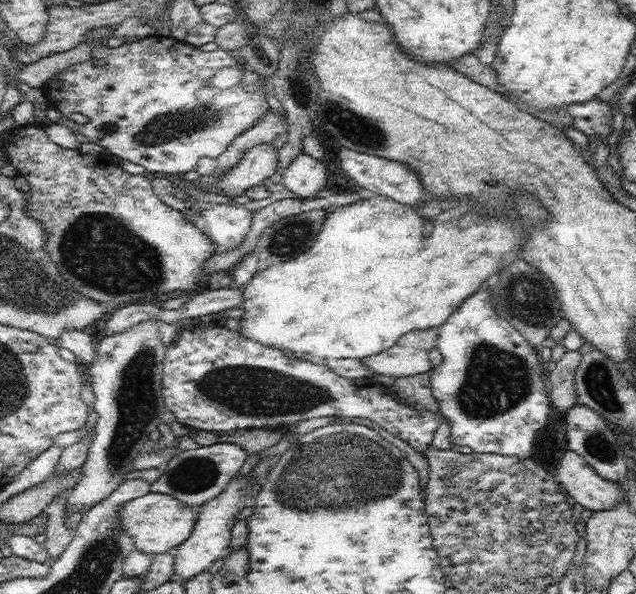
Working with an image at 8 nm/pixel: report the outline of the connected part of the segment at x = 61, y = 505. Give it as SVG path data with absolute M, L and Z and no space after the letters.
M64 489L56 494L53 501L44 509L48 513L48 521L44 535L46 536L43 546L48 552L50 564L57 560L57 557L68 547L73 538L74 531L64 526L65 505L69 494Z

